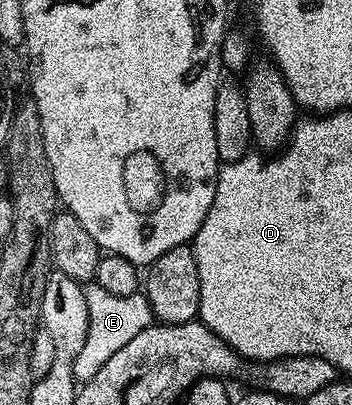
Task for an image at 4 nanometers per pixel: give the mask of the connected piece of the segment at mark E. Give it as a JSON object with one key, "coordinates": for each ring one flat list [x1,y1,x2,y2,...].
{"coordinates":[[95,283,86,284,84,290,89,316,87,343,83,343,83,351,79,351,73,364,73,376,81,383,90,381,95,371,99,371,99,367,103,367,103,363,107,363,107,359,115,355,115,351,119,351,129,340,135,339,139,331,155,321,144,292,139,291,135,295,111,295,111,291,103,291,103,287]]}

